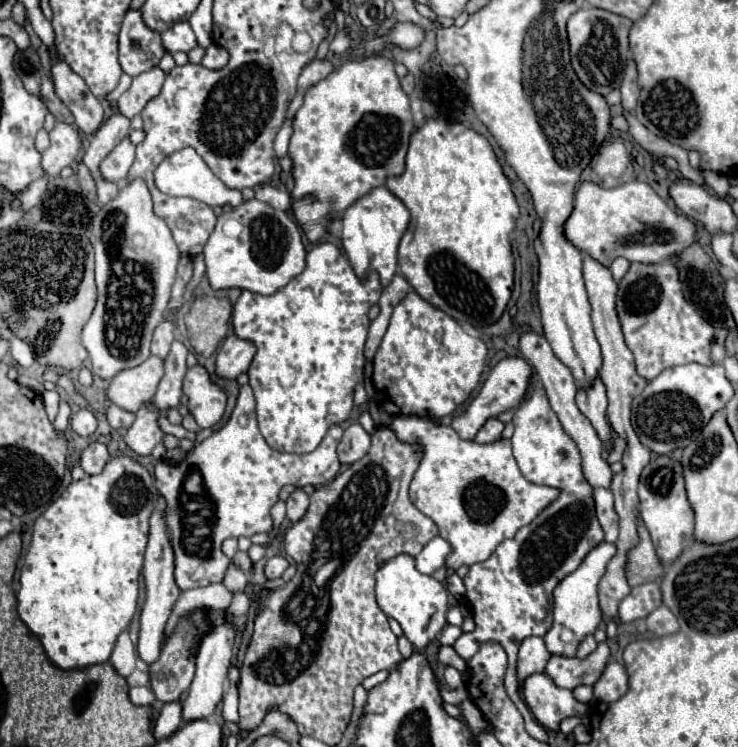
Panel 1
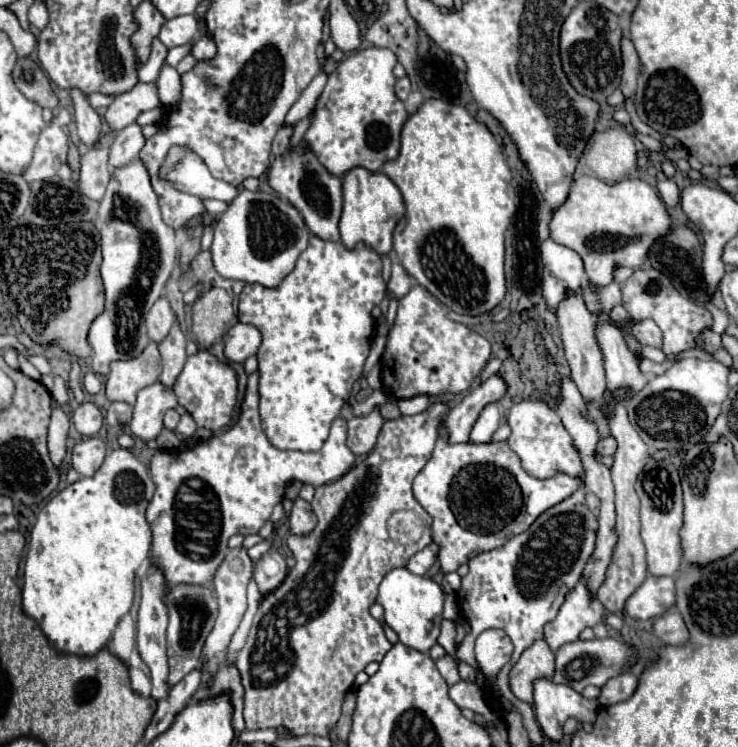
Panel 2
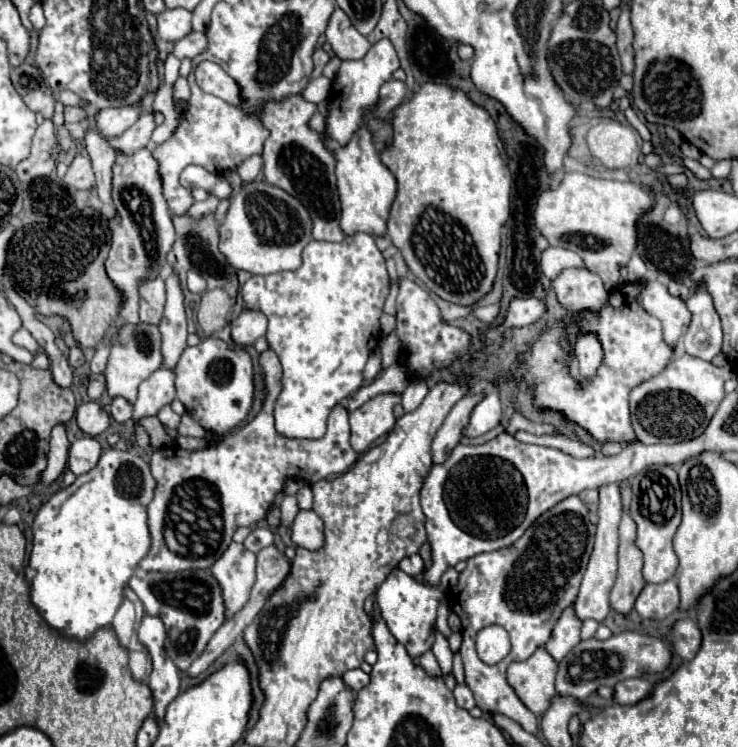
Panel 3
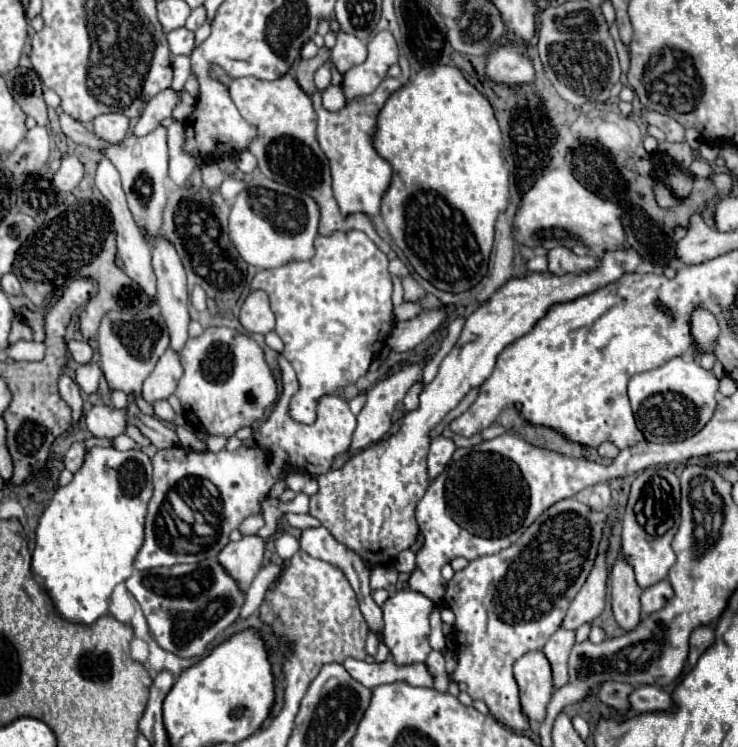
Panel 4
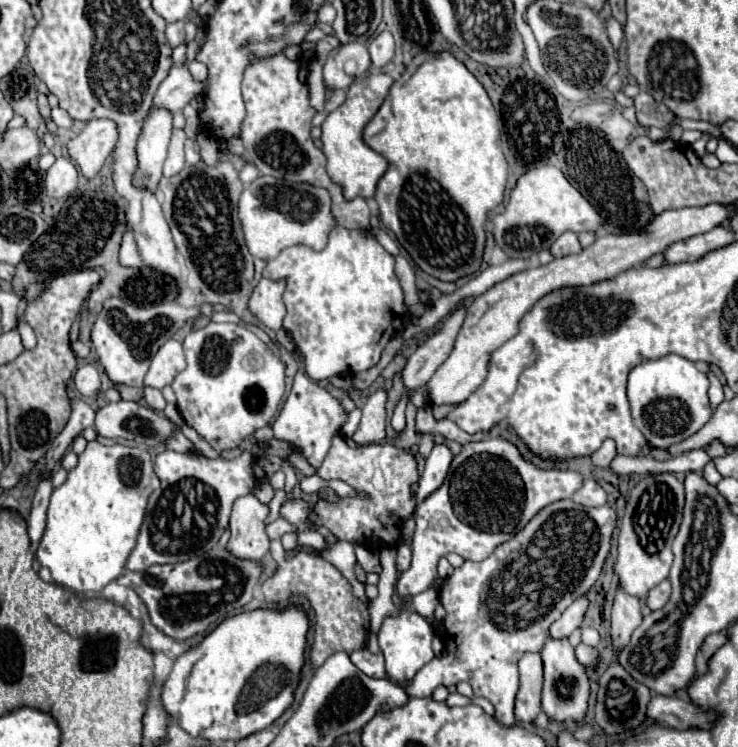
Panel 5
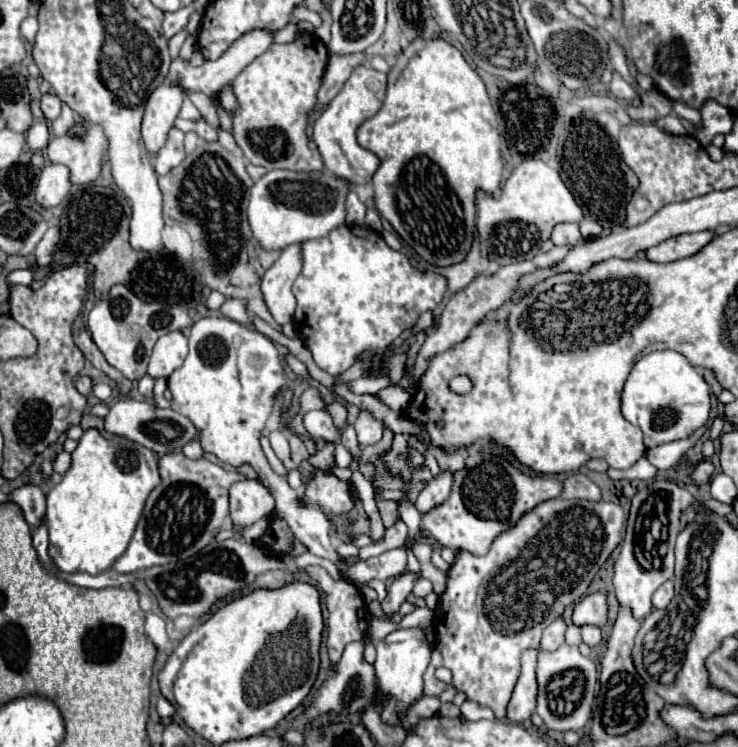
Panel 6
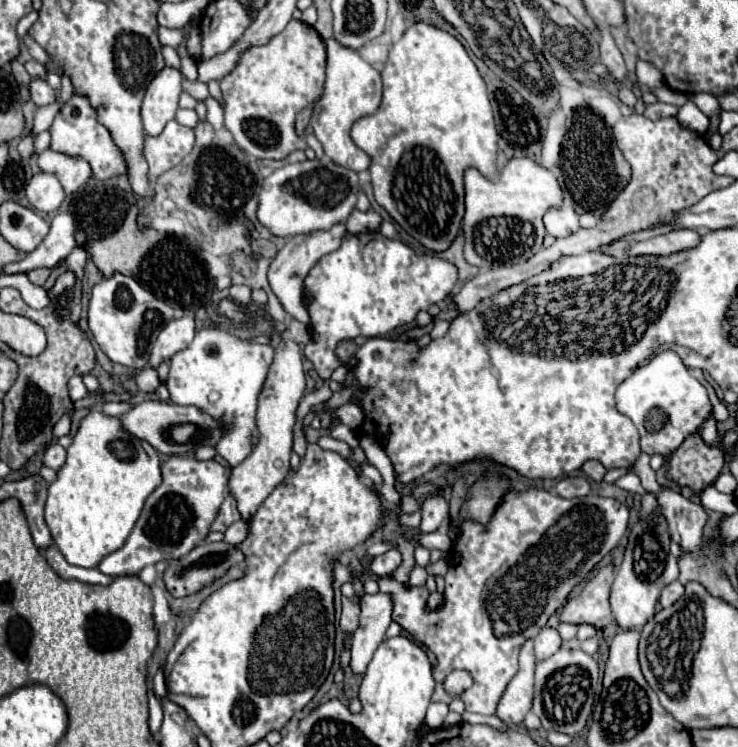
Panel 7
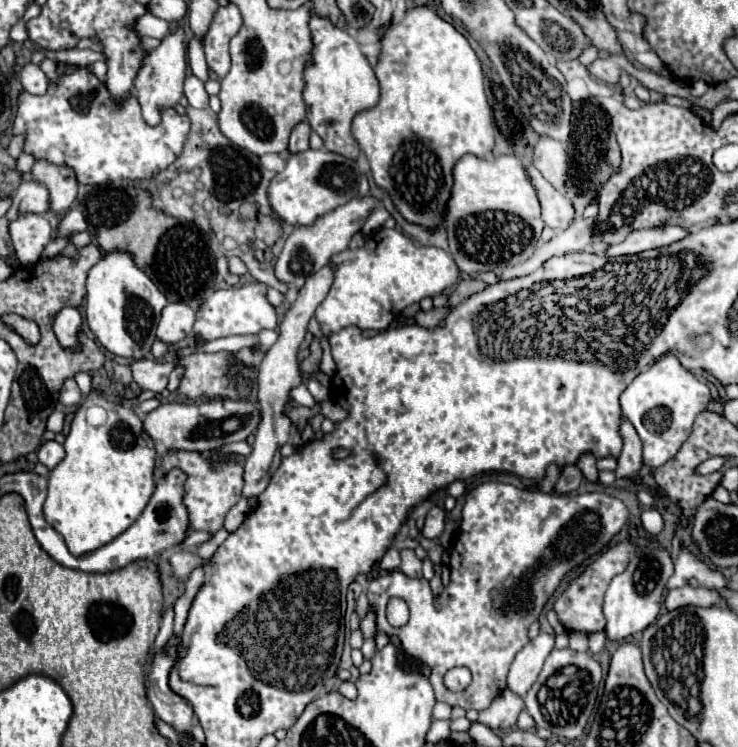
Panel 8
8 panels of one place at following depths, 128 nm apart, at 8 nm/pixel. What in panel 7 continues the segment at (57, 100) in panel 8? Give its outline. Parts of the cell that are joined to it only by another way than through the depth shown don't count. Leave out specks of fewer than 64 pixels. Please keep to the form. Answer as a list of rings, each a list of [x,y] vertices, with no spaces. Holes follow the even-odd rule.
[[[72,96],[70,102],[62,106],[58,116],[54,118],[50,132],[50,148],[58,152],[68,152],[68,156],[84,156],[92,166],[94,178],[108,180],[116,174],[124,174],[124,160],[120,156],[120,150],[116,148],[116,144],[112,144],[110,132],[96,122],[96,114],[92,112],[92,108],[88,108],[88,100],[84,100],[84,96]],[[176,120],[168,122],[160,136],[156,138],[146,136],[144,156],[150,166],[150,180],[154,182],[160,174],[180,164],[180,160],[190,154],[192,146],[194,146],[194,130],[178,124]]]

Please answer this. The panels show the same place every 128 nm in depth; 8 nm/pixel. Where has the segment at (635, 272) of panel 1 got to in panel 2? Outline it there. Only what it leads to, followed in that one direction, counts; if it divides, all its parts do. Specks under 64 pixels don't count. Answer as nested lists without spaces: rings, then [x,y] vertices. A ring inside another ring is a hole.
[[[638,268],[638,270],[634,270],[634,274],[622,286],[622,296],[624,296],[622,304],[624,304],[624,308],[628,310],[628,314],[634,322],[652,318],[664,334],[662,350],[666,354],[666,360],[660,362],[660,364],[650,362],[650,360],[640,360],[640,370],[648,376],[664,374],[676,362],[674,358],[678,354],[682,354],[684,350],[694,350],[696,348],[696,336],[700,332],[704,332],[706,328],[712,328],[712,314],[706,308],[700,308],[692,300],[684,298],[672,286],[672,282],[662,272],[658,272],[656,268]]]

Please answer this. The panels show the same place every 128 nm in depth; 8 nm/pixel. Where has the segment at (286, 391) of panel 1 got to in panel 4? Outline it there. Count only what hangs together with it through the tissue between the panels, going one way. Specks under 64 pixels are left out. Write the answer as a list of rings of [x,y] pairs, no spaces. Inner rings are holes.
[[[352,230],[352,232],[334,232],[332,236],[318,236],[314,240],[314,256],[306,262],[296,262],[296,264],[286,264],[284,268],[274,268],[274,270],[258,270],[258,274],[252,278],[250,282],[250,290],[264,290],[268,294],[268,300],[270,300],[270,308],[276,316],[276,328],[274,332],[282,338],[284,342],[284,356],[286,360],[292,364],[294,372],[296,372],[296,378],[298,378],[298,392],[292,396],[290,400],[290,406],[288,406],[288,414],[292,420],[300,422],[300,424],[312,424],[316,420],[316,406],[318,406],[318,400],[320,396],[326,396],[326,394],[334,394],[338,388],[346,388],[350,384],[354,384],[358,378],[362,378],[368,368],[370,368],[370,362],[372,358],[380,352],[380,342],[384,346],[384,340],[388,338],[390,330],[392,330],[392,278],[390,278],[390,272],[388,272],[388,258],[386,254],[360,230]]]

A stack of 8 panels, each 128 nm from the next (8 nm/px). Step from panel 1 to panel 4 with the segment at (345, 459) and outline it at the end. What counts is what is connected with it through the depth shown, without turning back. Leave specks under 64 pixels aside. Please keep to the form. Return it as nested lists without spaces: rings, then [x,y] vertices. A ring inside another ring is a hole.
[[[410,364],[398,374],[380,380],[370,392],[362,412],[356,416],[358,426],[352,438],[352,450],[364,450],[366,446],[382,440],[390,426],[392,414],[398,402],[406,396],[406,390],[422,378],[422,364]]]

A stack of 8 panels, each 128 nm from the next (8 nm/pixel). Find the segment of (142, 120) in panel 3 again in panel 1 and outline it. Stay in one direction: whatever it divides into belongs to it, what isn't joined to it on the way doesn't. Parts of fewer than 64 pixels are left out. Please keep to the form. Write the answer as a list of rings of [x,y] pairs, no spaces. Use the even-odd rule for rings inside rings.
[[[124,138],[100,164],[100,176],[106,180],[106,182],[124,182],[126,176],[128,176],[128,170],[134,162],[134,144]]]

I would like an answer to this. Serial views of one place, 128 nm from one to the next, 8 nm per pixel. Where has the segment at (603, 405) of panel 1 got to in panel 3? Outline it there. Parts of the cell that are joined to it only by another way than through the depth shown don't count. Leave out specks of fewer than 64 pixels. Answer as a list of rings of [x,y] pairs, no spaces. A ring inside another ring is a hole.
[[[568,268],[554,282],[556,298],[562,308],[568,310],[570,326],[576,326],[576,320],[584,312],[600,312],[608,302],[608,292],[600,276],[588,272],[586,268]],[[576,332],[574,334],[574,356],[578,360],[580,376],[582,378],[592,378],[596,376],[596,370],[602,364],[604,350],[594,332]]]

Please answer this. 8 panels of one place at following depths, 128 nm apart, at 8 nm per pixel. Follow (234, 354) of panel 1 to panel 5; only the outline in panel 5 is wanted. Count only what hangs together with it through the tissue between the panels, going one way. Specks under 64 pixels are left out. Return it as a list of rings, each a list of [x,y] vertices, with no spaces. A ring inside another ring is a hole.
[[[260,280],[250,296],[248,310],[258,318],[258,322],[270,330],[282,328],[284,318],[284,302],[282,302],[284,284],[276,284],[274,280]]]

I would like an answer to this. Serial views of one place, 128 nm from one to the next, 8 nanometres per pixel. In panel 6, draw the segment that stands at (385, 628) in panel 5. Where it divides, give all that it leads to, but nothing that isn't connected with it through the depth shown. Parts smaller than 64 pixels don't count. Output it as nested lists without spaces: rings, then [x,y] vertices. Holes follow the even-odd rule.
[[[398,628],[390,632],[384,640],[376,642],[376,680],[378,680],[378,698],[384,702],[380,716],[384,722],[398,724],[398,712],[404,712],[408,704],[414,704],[422,696],[424,672],[430,662],[430,646],[424,634],[424,628]]]

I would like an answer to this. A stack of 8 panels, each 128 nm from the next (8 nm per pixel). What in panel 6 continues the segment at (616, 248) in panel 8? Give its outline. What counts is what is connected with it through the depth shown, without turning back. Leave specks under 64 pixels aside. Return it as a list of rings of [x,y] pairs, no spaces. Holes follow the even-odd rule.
[[[696,232],[696,234],[684,234],[676,236],[672,240],[664,240],[664,244],[658,244],[656,248],[650,248],[646,252],[648,260],[652,262],[674,262],[688,258],[702,250],[716,234],[714,232]]]

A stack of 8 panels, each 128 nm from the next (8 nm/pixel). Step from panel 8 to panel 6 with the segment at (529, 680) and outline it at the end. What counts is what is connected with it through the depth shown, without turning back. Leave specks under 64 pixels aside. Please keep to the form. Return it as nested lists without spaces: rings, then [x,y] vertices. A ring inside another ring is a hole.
[[[556,618],[542,636],[542,650],[556,650],[558,646],[564,644],[564,634],[566,634],[566,622],[564,618]]]

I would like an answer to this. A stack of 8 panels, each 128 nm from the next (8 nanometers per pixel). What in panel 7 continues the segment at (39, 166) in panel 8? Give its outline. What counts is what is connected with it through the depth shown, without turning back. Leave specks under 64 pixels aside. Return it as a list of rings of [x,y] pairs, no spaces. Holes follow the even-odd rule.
[[[46,148],[40,156],[38,156],[38,166],[44,172],[56,172],[58,180],[64,184],[66,194],[76,192],[90,176],[90,164],[80,158],[80,156],[68,156],[64,152],[56,152]]]

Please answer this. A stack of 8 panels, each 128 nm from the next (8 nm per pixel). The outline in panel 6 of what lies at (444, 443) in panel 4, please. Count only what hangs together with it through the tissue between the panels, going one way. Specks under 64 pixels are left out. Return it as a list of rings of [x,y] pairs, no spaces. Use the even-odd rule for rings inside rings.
[[[440,470],[438,476],[434,476],[430,482],[426,482],[426,486],[420,490],[418,500],[416,500],[416,508],[418,512],[428,512],[428,508],[434,508],[436,504],[442,504],[448,498],[452,486],[452,472],[450,470]]]

